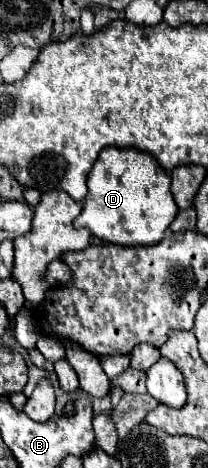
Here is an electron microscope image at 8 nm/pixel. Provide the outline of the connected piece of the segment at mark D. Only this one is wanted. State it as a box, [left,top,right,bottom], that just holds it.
[74,148,178,244]

